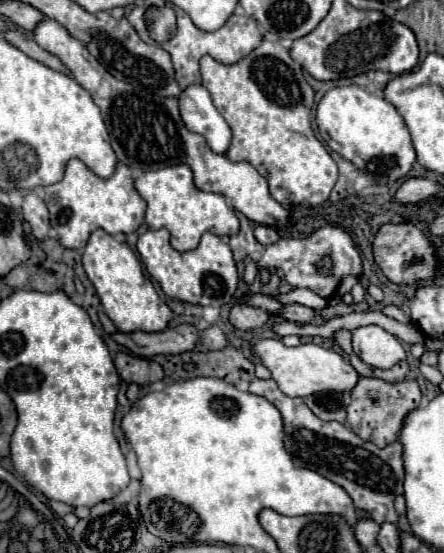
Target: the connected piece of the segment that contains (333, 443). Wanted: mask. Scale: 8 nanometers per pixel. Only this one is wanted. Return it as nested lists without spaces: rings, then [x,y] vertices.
[[[253,379],[249,383],[249,393],[265,397],[283,415],[285,449],[291,455],[291,459],[295,459],[293,463],[297,467],[307,467],[311,471],[317,471],[329,481],[341,485],[353,499],[355,507],[369,513],[377,523],[383,521],[397,523],[397,511],[393,507],[393,499],[395,495],[403,493],[403,455],[399,441],[391,443],[385,449],[379,449],[377,445],[371,445],[369,441],[357,437],[347,425],[335,421],[331,423],[321,421],[311,413],[311,409],[305,405],[303,399],[287,397],[275,385],[273,379]]]

